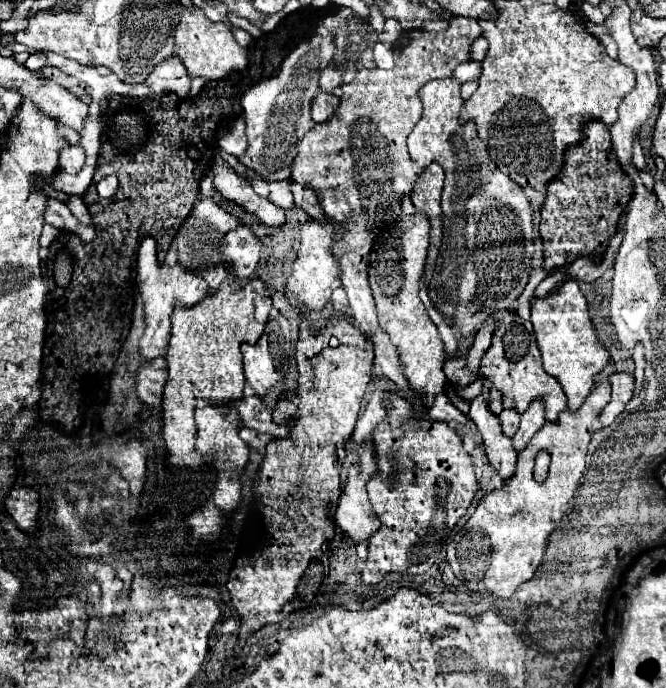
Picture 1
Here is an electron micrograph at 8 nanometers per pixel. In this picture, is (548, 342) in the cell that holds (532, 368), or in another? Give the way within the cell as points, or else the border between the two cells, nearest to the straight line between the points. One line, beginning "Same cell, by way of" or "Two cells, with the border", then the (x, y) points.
Two cells, with the border (530, 321), (532, 322), (532, 329), (541, 353), (544, 369), (547, 371), (547, 374), (557, 378), (559, 384), (561, 384), (568, 400), (567, 409)

